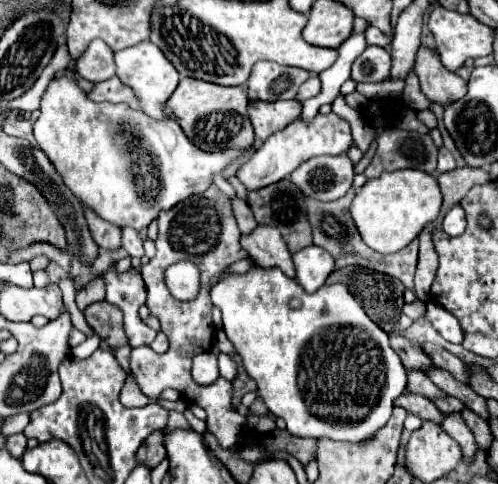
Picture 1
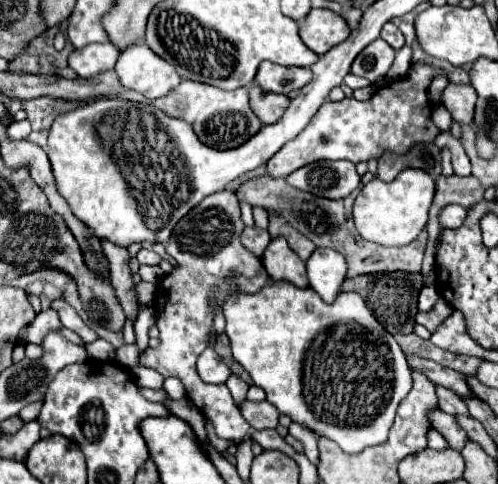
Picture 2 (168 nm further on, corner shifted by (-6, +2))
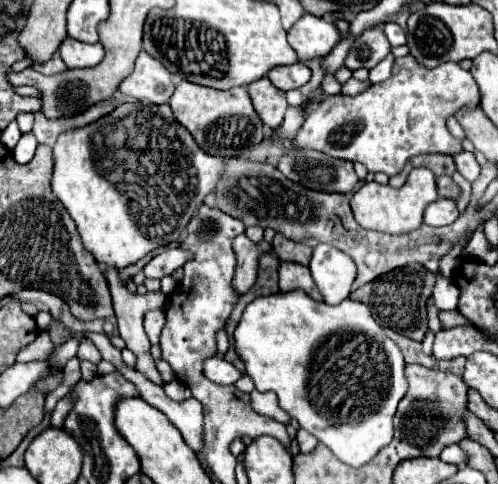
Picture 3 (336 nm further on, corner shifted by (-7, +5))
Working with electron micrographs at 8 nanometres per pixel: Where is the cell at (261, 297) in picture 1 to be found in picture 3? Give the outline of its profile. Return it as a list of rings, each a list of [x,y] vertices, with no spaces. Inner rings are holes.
[[[303,290],[259,296],[247,304],[233,332],[235,352],[247,368],[247,376],[259,392],[273,390],[279,406],[299,422],[301,428],[317,436],[341,462],[359,468],[367,464],[393,438],[393,414],[409,384],[403,374],[405,360],[399,346],[385,336],[371,316],[369,306],[351,298],[337,306],[327,306],[307,296]]]

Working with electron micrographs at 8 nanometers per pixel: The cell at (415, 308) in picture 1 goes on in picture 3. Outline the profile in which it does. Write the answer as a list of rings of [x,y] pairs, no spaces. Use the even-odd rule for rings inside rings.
[[[441,310],[441,312],[439,312],[439,320],[441,320],[441,326],[443,326],[443,328],[453,328],[453,326],[467,324],[465,318],[463,318],[457,310]]]

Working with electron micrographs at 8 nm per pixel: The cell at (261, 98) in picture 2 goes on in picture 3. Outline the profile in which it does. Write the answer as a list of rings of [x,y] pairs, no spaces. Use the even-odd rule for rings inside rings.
[[[267,76],[251,82],[247,86],[247,92],[265,126],[275,128],[275,126],[279,126],[279,122],[283,122],[283,114],[287,108],[285,92],[277,90]]]

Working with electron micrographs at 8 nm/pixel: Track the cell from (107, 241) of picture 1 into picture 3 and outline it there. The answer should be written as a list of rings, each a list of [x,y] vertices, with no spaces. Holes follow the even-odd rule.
[[[105,266],[105,276],[107,276],[107,282],[109,282],[109,288],[111,288],[111,296],[113,296],[113,308],[115,308],[115,316],[117,316],[117,328],[119,328],[119,336],[125,340],[127,348],[137,356],[137,364],[135,364],[135,370],[139,370],[141,374],[145,374],[151,382],[155,384],[163,384],[157,368],[155,368],[155,362],[149,354],[149,338],[143,330],[143,318],[145,318],[145,312],[149,310],[157,310],[165,304],[167,296],[159,290],[158,292],[147,292],[148,294],[139,295],[137,292],[129,292],[129,288],[121,282],[121,276],[119,276],[119,270],[117,268],[107,268]]]

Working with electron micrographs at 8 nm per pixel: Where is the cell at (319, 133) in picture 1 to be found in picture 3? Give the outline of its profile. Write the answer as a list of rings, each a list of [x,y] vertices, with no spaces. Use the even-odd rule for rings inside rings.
[[[411,54],[397,58],[393,64],[391,78],[369,86],[365,92],[357,96],[327,96],[321,100],[311,114],[307,116],[307,122],[303,122],[299,134],[293,138],[293,150],[317,150],[331,154],[333,158],[343,158],[351,162],[361,162],[367,166],[369,172],[385,172],[387,176],[393,176],[403,170],[405,162],[419,154],[429,152],[441,152],[441,154],[455,154],[461,148],[461,140],[449,134],[445,120],[453,116],[463,106],[477,106],[479,104],[479,90],[471,76],[471,72],[463,70],[457,62],[443,62],[435,68],[427,68],[419,64]]]

